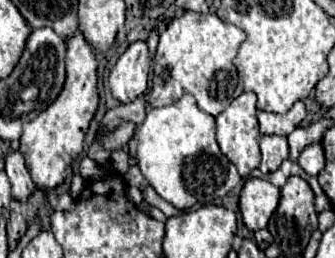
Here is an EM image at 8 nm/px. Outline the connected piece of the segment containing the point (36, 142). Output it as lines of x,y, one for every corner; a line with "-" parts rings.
79,29
75,31
73,37
67,39
65,67
67,67
67,79
65,79
65,87
61,89
61,95
35,119
25,123
23,135
21,135
19,151
25,157
25,163
35,187
41,191
53,189
65,181
67,169
81,153
85,133
99,107
97,57
93,47
87,43
85,35

